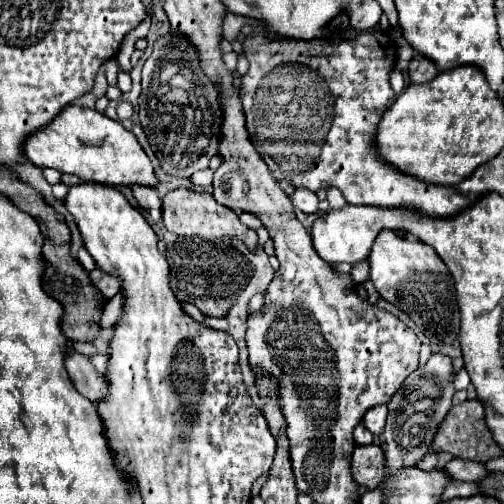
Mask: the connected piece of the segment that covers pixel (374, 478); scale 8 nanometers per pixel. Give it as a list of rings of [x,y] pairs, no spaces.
[[[377,444],[357,446],[353,452],[353,476],[361,486],[375,488],[383,480],[383,450]]]

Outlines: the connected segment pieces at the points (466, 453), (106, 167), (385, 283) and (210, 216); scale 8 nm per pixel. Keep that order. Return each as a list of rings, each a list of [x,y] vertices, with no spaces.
[[[465,400],[459,406],[453,406],[445,420],[441,422],[441,428],[437,430],[437,436],[433,440],[435,452],[451,452],[457,458],[463,460],[475,460],[475,462],[487,462],[493,458],[503,456],[501,446],[495,442],[491,430],[485,424],[485,404],[481,400]]]
[[[65,108],[65,112],[57,116],[55,124],[49,124],[49,128],[43,128],[41,132],[35,132],[33,136],[29,136],[29,140],[25,140],[25,154],[27,160],[39,168],[55,168],[61,174],[75,174],[85,182],[111,186],[139,184],[151,188],[159,182],[153,172],[153,164],[143,152],[135,134],[123,128],[121,122],[111,120],[91,108]]]
[[[383,230],[371,248],[369,264],[369,280],[381,298],[409,314],[433,344],[451,344],[457,340],[461,326],[457,292],[451,290],[451,276],[445,262],[429,244],[411,242],[393,230]]]
[[[175,188],[163,198],[163,224],[169,232],[177,236],[199,236],[209,242],[233,242],[241,240],[251,252],[255,252],[257,246],[257,234],[255,230],[243,226],[239,222],[239,216],[227,208],[215,202],[211,192],[199,192],[191,188]]]

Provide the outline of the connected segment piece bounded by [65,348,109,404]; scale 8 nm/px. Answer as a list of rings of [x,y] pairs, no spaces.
[[[69,348],[65,366],[67,366],[67,372],[69,372],[75,388],[85,398],[89,398],[95,404],[103,400],[103,396],[107,394],[109,380],[93,368],[93,364],[89,362],[89,358],[85,358],[83,354],[79,354],[73,348]]]

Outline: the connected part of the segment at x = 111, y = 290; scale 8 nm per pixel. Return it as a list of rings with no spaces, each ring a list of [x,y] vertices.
[[[99,268],[91,272],[91,280],[93,280],[93,284],[97,284],[97,288],[101,290],[101,294],[103,294],[107,300],[113,298],[113,296],[119,292],[119,288],[121,288],[121,280],[119,280],[119,276],[101,272]]]

